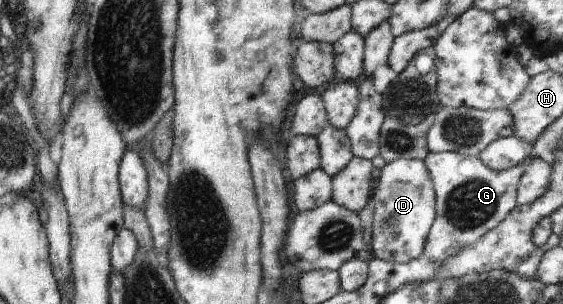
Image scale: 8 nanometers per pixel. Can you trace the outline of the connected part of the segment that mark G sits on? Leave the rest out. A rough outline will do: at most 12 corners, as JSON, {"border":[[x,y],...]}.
{"border":[[430,152],[435,219],[423,255],[444,263],[498,227],[524,162]]}

